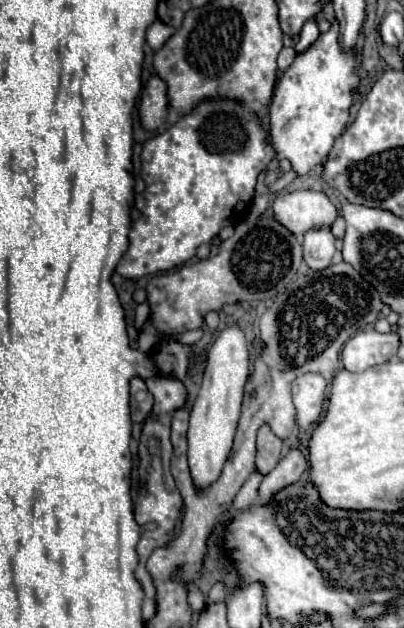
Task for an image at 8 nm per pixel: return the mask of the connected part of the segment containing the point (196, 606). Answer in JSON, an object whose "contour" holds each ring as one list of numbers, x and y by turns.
{"contour":[[190,584,190,586,188,586,188,590,190,590,188,602,190,602,192,610,200,610,200,608,204,608,204,596,202,596,202,592,200,592,194,584]]}

